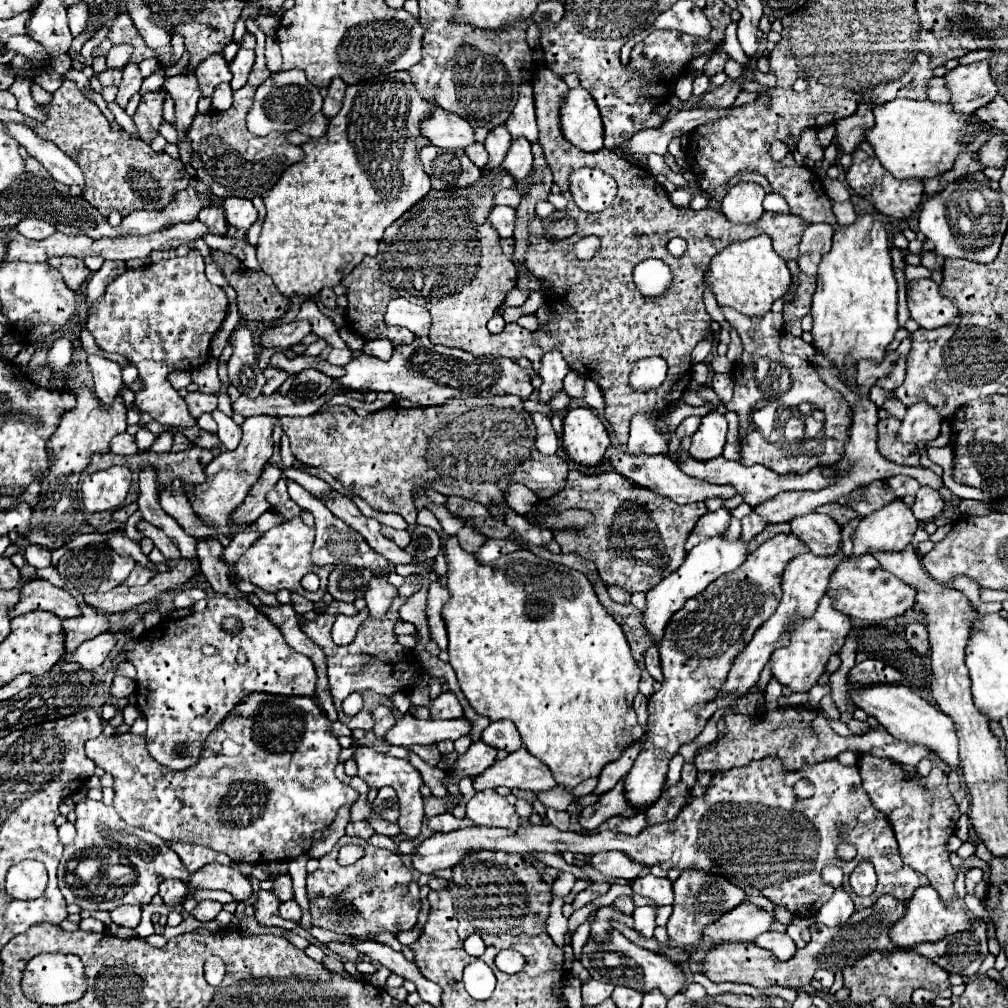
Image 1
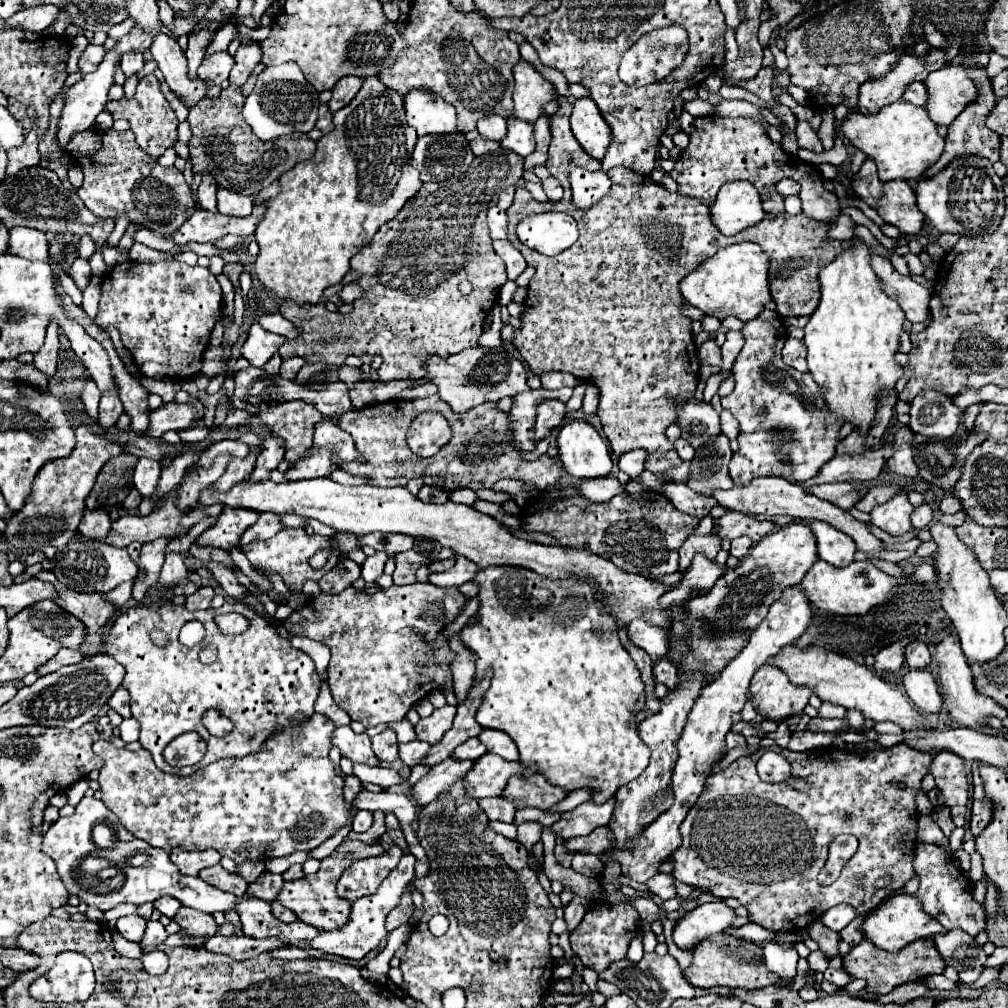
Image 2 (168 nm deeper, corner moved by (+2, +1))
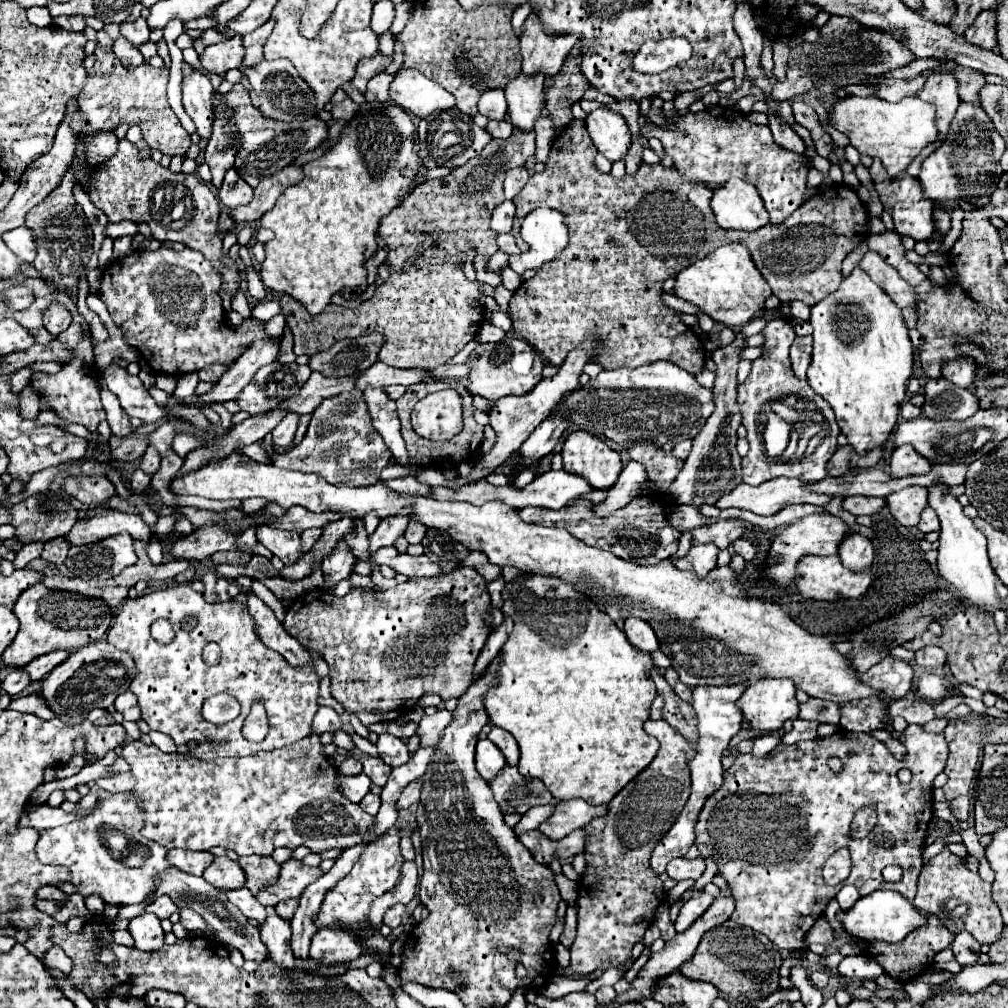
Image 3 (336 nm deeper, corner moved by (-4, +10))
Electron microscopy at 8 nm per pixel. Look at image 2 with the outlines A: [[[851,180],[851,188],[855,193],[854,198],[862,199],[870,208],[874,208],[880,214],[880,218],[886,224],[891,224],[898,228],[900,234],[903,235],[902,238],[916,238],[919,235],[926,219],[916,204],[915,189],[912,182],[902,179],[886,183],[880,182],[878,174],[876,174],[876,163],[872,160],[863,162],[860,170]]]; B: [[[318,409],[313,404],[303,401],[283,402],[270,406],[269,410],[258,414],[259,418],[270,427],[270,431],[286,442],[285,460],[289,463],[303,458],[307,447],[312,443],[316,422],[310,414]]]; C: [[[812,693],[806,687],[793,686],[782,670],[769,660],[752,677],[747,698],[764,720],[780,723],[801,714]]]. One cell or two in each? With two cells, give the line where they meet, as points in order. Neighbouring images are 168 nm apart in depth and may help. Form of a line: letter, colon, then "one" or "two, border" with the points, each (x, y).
A: one
B: one
C: one

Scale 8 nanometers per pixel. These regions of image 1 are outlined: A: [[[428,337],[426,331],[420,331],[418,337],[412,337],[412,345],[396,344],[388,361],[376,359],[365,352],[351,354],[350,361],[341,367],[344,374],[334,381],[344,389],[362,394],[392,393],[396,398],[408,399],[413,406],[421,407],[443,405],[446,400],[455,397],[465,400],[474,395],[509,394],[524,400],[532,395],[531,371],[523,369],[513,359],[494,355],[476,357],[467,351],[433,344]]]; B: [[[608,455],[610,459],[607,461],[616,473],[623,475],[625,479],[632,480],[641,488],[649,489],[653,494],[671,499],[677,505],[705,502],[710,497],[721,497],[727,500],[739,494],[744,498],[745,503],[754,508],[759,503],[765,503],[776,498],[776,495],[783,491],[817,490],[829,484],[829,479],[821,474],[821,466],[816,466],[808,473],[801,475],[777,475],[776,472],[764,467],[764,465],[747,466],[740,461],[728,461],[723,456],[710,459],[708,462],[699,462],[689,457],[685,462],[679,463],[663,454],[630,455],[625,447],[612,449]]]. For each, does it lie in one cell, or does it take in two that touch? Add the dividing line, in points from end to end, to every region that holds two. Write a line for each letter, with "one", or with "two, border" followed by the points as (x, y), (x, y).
A: one
B: two, border (679, 463), (678, 465), (687, 474), (707, 482), (728, 485), (737, 493)

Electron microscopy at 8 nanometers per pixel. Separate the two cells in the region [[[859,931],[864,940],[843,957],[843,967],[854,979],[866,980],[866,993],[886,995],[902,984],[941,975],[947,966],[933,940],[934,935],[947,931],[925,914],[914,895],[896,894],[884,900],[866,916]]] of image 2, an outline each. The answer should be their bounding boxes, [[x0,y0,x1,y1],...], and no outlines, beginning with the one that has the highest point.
[[859,894,947,952],[843,937,946,995]]

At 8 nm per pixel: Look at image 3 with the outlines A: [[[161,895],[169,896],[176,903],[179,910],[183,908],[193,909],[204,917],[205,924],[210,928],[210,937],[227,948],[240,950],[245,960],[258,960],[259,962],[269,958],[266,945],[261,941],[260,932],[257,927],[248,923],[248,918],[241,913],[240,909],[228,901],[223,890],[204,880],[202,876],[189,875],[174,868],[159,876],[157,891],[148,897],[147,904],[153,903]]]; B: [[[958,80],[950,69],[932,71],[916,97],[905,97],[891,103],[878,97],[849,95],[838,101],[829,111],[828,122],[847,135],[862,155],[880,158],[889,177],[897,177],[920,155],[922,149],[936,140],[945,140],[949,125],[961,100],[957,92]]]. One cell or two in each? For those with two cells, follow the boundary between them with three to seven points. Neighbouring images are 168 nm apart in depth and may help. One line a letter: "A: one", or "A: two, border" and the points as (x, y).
A: one
B: two, border (917, 95), (935, 107), (935, 127), (938, 132), (938, 138)

